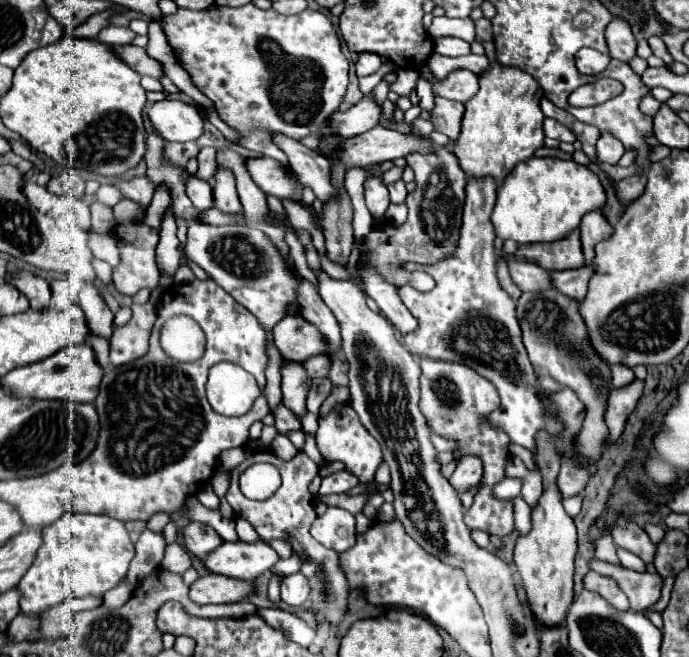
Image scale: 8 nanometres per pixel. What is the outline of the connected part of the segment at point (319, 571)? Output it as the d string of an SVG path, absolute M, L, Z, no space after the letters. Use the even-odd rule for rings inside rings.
M259 451L259 453L253 453L249 461L241 463L239 467L235 467L231 471L231 487L229 487L225 497L227 497L229 505L233 507L235 515L247 519L255 527L255 531L261 535L261 539L265 543L269 543L271 539L285 539L285 541L291 543L295 553L301 553L301 557L305 557L305 565L301 565L301 573L307 577L309 587L311 587L311 593L309 593L311 611L313 611L315 619L321 619L321 621L325 621L329 625L339 625L343 621L343 617L345 617L345 611L347 611L349 583L347 583L347 577L345 577L345 573L343 573L343 569L339 565L339 553L331 551L331 549L325 549L309 533L309 527L317 517L315 509L313 509L313 495L309 493L309 483L313 481L315 475L317 475L317 465L303 451L291 461L277 459L269 451ZM267 459L271 459L271 463L279 469L283 483L273 493L273 497L269 497L265 501L251 501L251 499L243 497L243 493L239 491L239 475L249 465L259 463L259 461L267 461Z

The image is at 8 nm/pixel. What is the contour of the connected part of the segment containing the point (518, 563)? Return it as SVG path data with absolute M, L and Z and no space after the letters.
M547 433L537 435L539 451L535 455L535 463L541 469L543 475L543 497L539 505L533 509L533 529L529 535L523 535L517 539L515 545L515 567L519 575L519 583L525 589L527 605L537 619L537 623L545 627L557 627L565 621L567 609L573 603L573 559L577 553L577 531L573 525L573 519L565 513L561 505L561 493L557 491L557 485L553 483L559 467L561 457L557 455L557 437L551 437Z

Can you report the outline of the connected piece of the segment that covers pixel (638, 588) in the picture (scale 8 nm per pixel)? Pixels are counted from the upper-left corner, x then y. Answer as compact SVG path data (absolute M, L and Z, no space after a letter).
M597 557L589 559L589 569L601 575L609 575L617 581L621 591L627 595L633 611L645 611L655 605L661 597L663 577L657 573L637 573L619 565L609 565L605 561L597 561Z

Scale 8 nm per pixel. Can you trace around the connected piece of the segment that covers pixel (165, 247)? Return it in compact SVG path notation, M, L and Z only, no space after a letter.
M171 211L165 215L163 229L161 229L159 235L161 235L161 239L159 239L159 245L157 245L157 265L173 275L179 267L179 259L181 259L179 245L181 243L177 239L177 225L175 225Z

